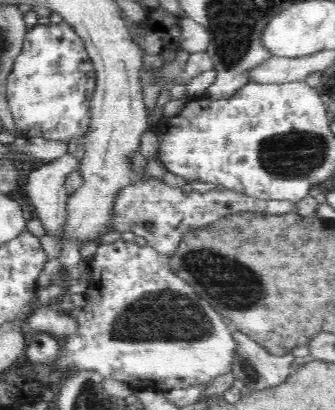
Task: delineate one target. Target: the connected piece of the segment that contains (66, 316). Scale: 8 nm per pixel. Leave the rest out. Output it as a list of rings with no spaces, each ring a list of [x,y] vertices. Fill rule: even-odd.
[[[40,306],[27,318],[26,327],[22,334],[30,336],[46,333],[52,334],[60,341],[64,341],[78,334],[78,323],[74,313],[58,312],[47,306]]]

